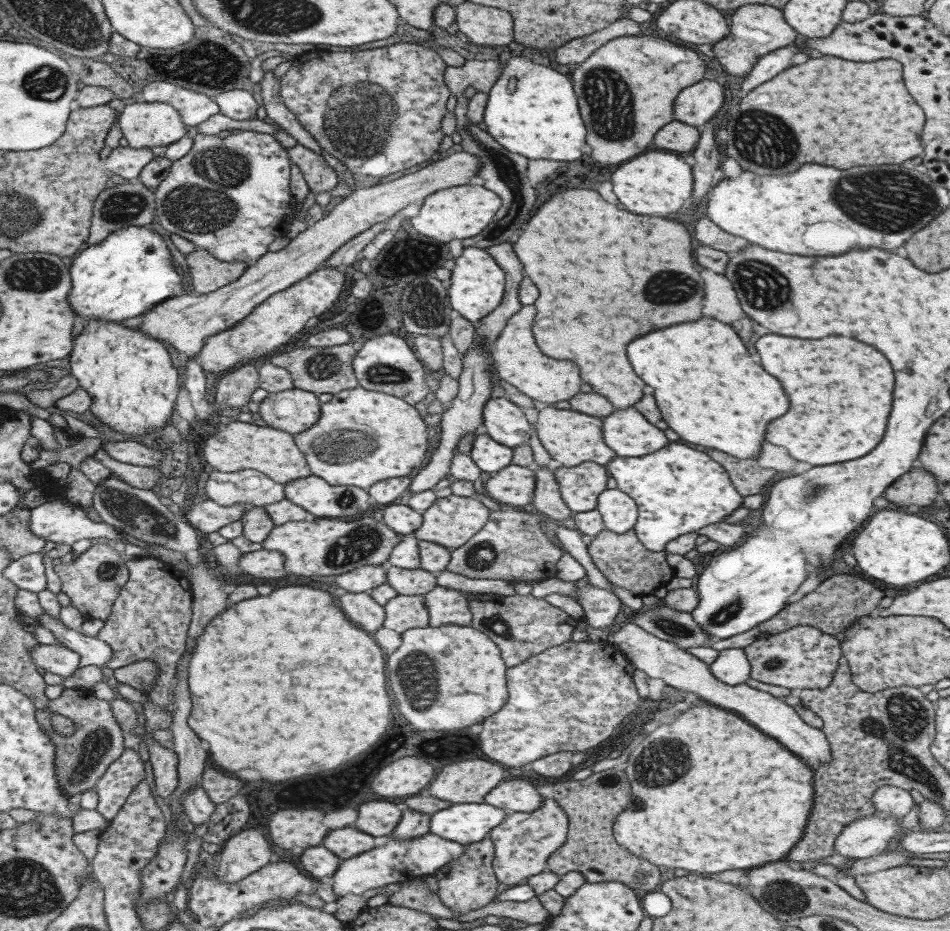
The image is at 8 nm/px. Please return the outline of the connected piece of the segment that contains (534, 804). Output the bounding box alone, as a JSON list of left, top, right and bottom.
[483,778,543,812]

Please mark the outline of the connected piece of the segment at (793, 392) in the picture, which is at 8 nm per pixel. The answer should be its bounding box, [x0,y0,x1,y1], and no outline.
[755,334,893,466]

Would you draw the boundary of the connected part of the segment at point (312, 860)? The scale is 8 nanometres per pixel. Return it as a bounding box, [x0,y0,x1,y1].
[299,845,340,880]

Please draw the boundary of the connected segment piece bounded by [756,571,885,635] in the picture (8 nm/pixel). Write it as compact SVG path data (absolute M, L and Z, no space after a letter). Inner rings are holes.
M841 572L822 581L814 590L803 595L798 601L792 601L779 610L771 619L756 627L759 634L775 635L797 626L809 626L821 633L836 635L850 628L855 620L868 616L885 594L875 588L861 575ZM859 576L859 578L857 578Z

